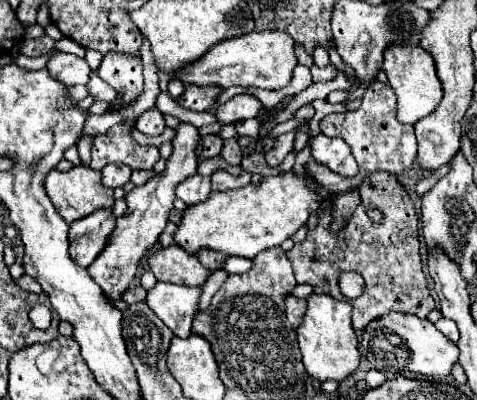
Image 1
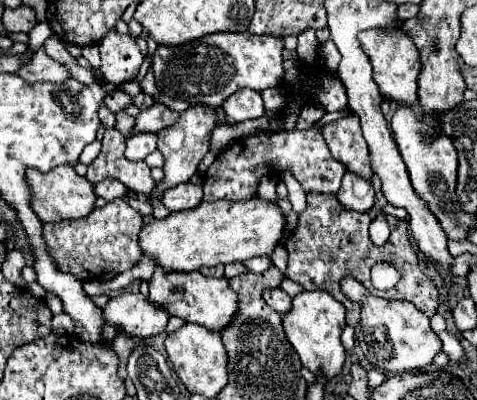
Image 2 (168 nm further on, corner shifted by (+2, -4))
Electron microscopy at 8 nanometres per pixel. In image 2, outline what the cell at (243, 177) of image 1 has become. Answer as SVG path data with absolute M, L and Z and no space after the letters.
M293 130L293 132L261 132L251 138L237 140L231 148L221 152L217 160L211 164L211 168L205 172L203 180L203 200L213 202L219 198L227 200L245 200L255 196L257 182L265 174L277 174L281 170L291 170L293 176L299 180L301 188L309 192L319 194L337 194L341 186L341 178L347 172L341 162L337 162L323 136L321 130Z

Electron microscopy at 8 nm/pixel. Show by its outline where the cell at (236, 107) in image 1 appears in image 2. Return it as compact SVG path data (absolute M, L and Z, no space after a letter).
M237 90L233 98L227 98L223 104L229 122L245 122L253 118L261 118L265 114L265 106L261 94L253 94L253 90Z

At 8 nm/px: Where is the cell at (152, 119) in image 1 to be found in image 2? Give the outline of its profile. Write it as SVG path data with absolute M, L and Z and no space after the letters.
M141 132L141 134L133 134L127 140L127 150L125 150L125 158L127 160L143 160L147 154L157 150L157 134L155 132Z

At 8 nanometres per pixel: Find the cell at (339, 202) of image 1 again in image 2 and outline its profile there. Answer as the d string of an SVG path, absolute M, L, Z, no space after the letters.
M345 172L343 184L337 192L337 200L343 204L345 210L355 210L355 212L367 212L373 208L375 192L371 182L363 180L361 176L353 172Z

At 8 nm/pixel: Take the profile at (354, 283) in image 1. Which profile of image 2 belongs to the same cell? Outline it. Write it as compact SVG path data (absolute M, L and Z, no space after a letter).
M345 276L341 280L341 290L347 298L359 302L361 322L355 328L357 344L365 354L367 362L385 376L403 372L423 372L433 362L433 358L443 350L441 340L429 326L429 318L421 314L417 308L413 308L413 304L401 300L375 298L353 276Z

